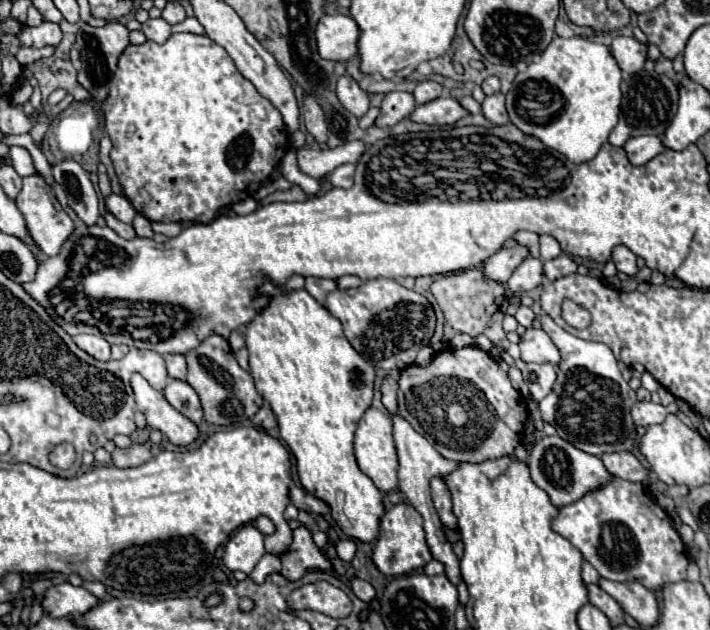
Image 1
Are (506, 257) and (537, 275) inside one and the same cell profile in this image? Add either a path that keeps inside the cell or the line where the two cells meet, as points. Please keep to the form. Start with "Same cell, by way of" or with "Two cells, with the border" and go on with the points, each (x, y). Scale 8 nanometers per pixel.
Two cells, with the border (505, 286), (515, 268), (525, 258), (530, 257)

